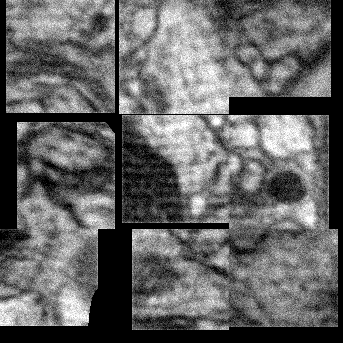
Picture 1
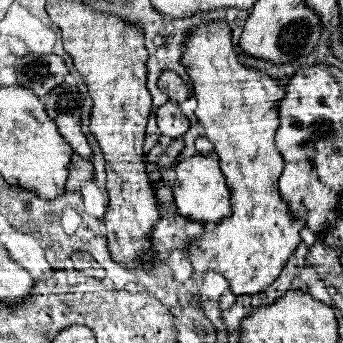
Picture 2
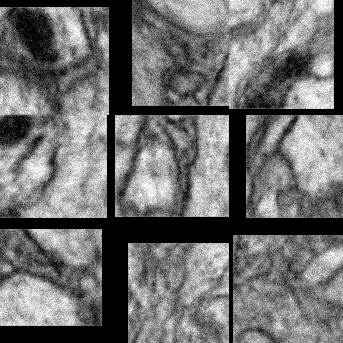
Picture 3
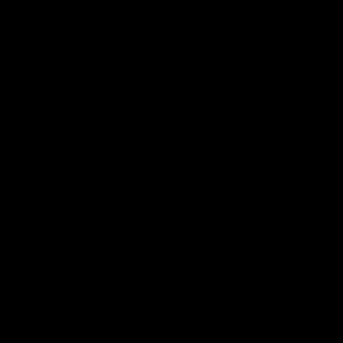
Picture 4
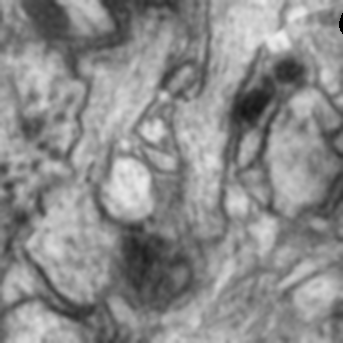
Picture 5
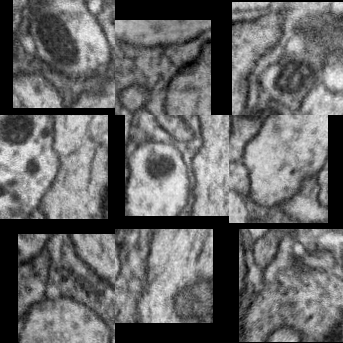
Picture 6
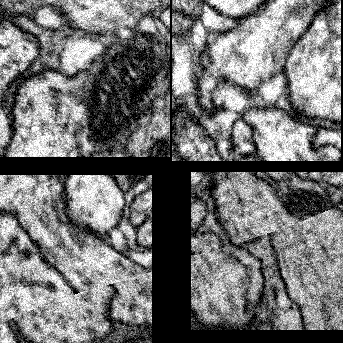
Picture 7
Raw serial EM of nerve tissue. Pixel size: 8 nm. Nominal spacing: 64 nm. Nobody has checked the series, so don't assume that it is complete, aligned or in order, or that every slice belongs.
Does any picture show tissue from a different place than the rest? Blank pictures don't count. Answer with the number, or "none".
none

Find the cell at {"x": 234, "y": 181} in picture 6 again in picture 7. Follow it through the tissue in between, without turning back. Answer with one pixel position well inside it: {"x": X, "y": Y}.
{"x": 242, "y": 143}

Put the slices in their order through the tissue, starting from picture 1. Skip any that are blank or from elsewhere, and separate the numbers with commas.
1, 7, 5, 2, 3, 6

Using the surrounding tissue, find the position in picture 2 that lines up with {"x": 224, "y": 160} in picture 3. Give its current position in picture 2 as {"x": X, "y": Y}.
{"x": 113, "y": 166}

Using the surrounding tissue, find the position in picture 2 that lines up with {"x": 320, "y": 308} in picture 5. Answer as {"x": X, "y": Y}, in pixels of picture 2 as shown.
{"x": 10, "y": 309}

